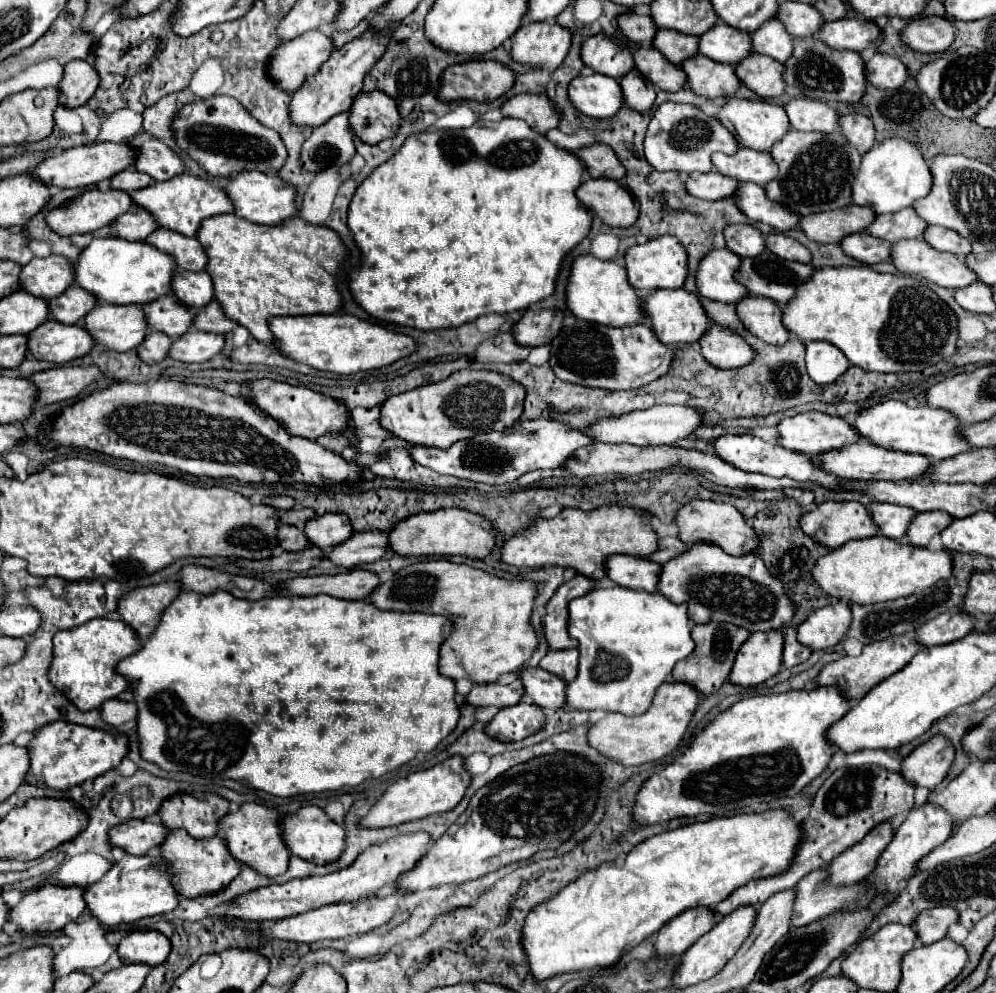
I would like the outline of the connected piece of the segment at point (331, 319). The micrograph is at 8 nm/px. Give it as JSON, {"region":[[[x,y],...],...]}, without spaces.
{"region":[[[345,313],[311,315],[311,317],[273,317],[269,319],[273,333],[273,345],[291,361],[305,363],[319,371],[337,375],[351,375],[357,371],[369,371],[385,367],[415,351],[415,341],[407,335],[395,333],[379,323],[357,319]]]}

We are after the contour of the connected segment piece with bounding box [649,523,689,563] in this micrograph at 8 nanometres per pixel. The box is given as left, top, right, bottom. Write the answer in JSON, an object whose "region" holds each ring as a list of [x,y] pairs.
{"region":[[[671,523],[671,525],[661,525],[657,533],[659,533],[659,549],[657,549],[657,553],[653,553],[653,557],[649,557],[649,559],[657,561],[657,563],[665,563],[665,561],[669,561],[671,557],[675,557],[673,553],[685,553],[685,551],[689,551],[689,545],[679,539],[679,535],[677,535],[677,525],[675,525],[675,523]]]}

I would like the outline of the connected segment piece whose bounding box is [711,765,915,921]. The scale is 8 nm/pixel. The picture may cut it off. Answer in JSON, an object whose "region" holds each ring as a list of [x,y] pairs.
{"region":[[[877,765],[837,769],[831,777],[825,779],[813,799],[811,811],[801,821],[803,839],[795,851],[791,865],[781,875],[755,879],[737,887],[727,899],[711,907],[711,911],[715,913],[715,921],[721,921],[737,907],[759,907],[773,893],[793,889],[801,877],[829,865],[839,853],[861,841],[869,829],[877,827],[897,813],[909,813],[913,809],[913,791],[915,787],[907,783],[899,773],[891,773]]]}

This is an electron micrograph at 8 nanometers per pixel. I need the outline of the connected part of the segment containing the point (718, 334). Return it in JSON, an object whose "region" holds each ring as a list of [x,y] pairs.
{"region":[[[711,323],[705,335],[699,339],[701,355],[717,369],[743,367],[753,359],[753,349],[731,329]]]}

